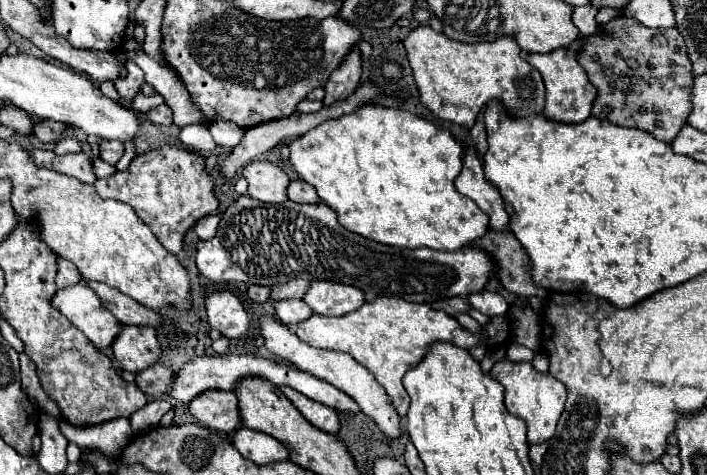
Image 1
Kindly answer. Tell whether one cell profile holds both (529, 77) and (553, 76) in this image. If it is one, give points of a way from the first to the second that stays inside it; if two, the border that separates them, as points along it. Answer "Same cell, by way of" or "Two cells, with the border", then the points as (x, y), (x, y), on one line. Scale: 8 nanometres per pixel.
Two cells, with the border (525, 54), (526, 61), (532, 67), (538, 69), (543, 77), (546, 94), (542, 114)

